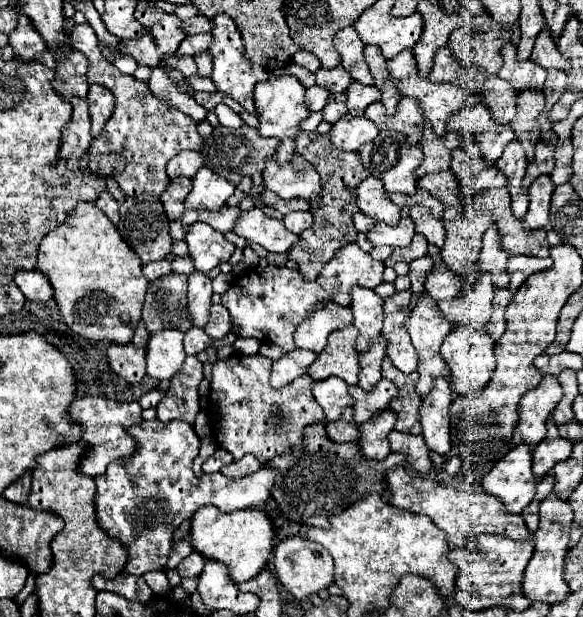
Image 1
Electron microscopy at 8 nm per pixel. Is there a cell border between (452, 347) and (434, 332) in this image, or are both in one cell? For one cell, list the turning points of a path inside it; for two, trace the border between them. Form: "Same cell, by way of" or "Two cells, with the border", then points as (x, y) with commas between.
Two cells, with the border (449, 378), (451, 373), (450, 366), (444, 361), (444, 356), (441, 354), (440, 349), (446, 335), (453, 328)

